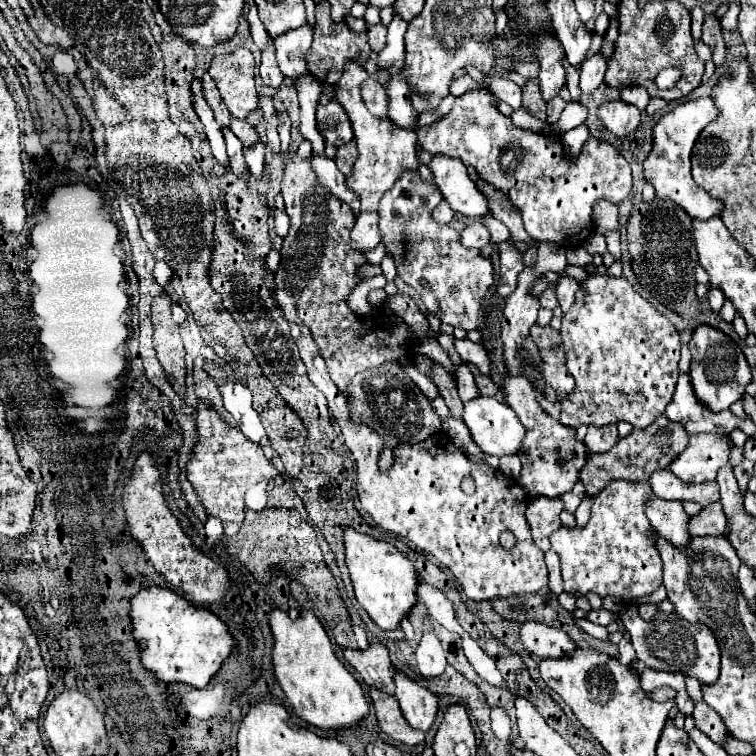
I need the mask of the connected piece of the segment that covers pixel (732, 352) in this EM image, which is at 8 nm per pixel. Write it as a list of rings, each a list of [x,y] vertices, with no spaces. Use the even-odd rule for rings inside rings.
[[[699,325],[693,331],[693,337],[689,341],[691,349],[691,383],[695,387],[695,395],[699,395],[701,403],[707,403],[713,411],[729,409],[735,401],[743,399],[745,385],[751,381],[751,367],[741,351],[741,347],[723,331],[711,327],[711,325]]]

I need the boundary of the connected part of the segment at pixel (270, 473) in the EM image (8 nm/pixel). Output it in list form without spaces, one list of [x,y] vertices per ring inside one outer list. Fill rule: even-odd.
[[[199,401],[197,407],[197,447],[187,467],[187,479],[193,483],[199,501],[205,505],[207,515],[219,517],[225,534],[235,536],[245,517],[245,493],[259,481],[271,481],[279,475],[273,463],[265,457],[263,449],[245,439],[235,427],[225,423],[209,401]]]

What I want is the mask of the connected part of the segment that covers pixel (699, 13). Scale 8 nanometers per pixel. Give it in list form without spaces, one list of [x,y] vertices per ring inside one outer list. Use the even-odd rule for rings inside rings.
[[[697,5],[697,7],[693,7],[693,11],[691,11],[691,19],[693,19],[693,39],[695,41],[699,41],[701,39],[701,25],[703,25],[703,9]]]

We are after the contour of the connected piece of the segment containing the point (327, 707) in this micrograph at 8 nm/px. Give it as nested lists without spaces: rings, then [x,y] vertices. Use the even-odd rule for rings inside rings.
[[[273,609],[269,613],[269,627],[273,633],[273,675],[299,719],[319,729],[335,729],[353,725],[369,713],[359,681],[335,657],[333,645],[311,609],[297,619],[291,619],[281,609]]]

